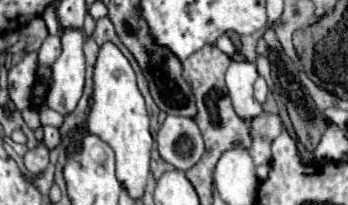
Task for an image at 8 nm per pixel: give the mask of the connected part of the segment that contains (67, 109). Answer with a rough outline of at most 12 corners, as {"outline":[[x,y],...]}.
{"outline":[[84,33],[62,35],[46,103],[70,115],[84,93]]}

